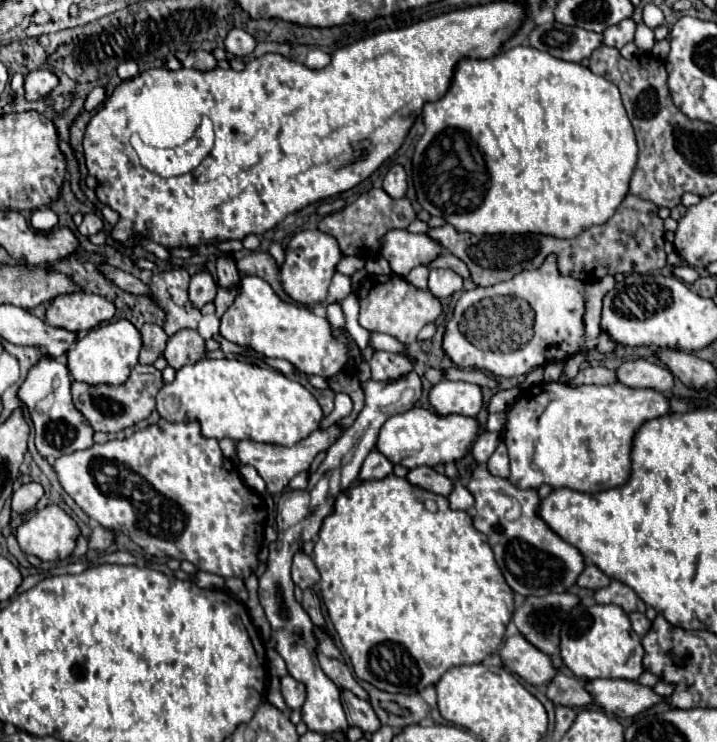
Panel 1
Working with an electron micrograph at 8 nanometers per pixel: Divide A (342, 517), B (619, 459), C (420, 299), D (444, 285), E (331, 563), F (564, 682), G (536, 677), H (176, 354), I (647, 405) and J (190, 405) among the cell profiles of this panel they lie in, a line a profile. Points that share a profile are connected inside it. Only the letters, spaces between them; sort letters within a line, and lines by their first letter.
A E
B I
C
D
F
G
H
J

